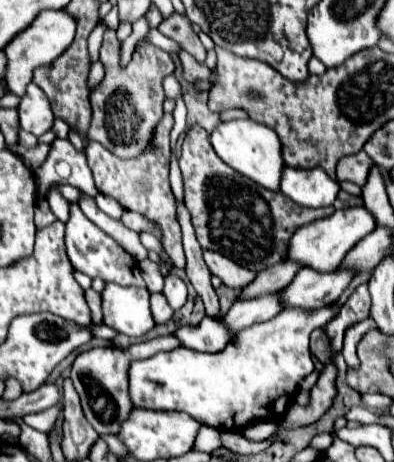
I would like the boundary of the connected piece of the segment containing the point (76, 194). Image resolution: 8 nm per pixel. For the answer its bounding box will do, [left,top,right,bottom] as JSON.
[54,185,82,203]

